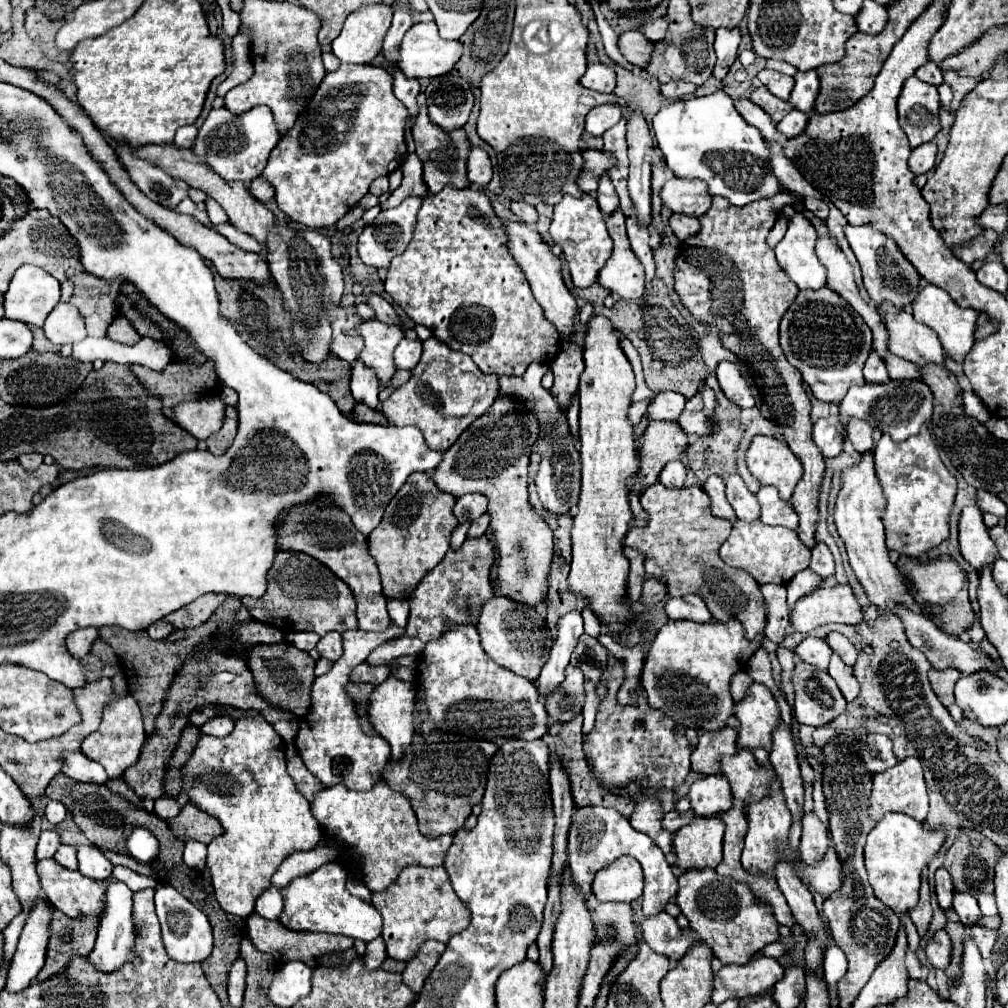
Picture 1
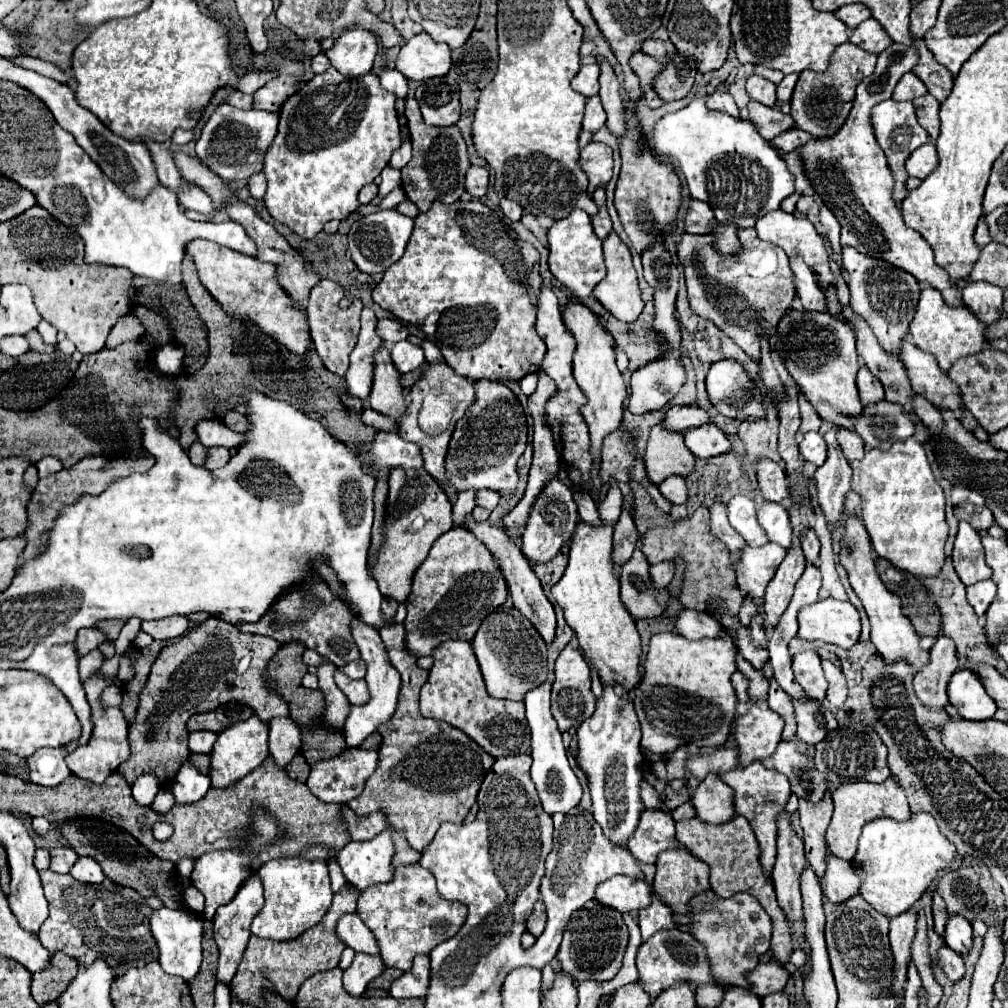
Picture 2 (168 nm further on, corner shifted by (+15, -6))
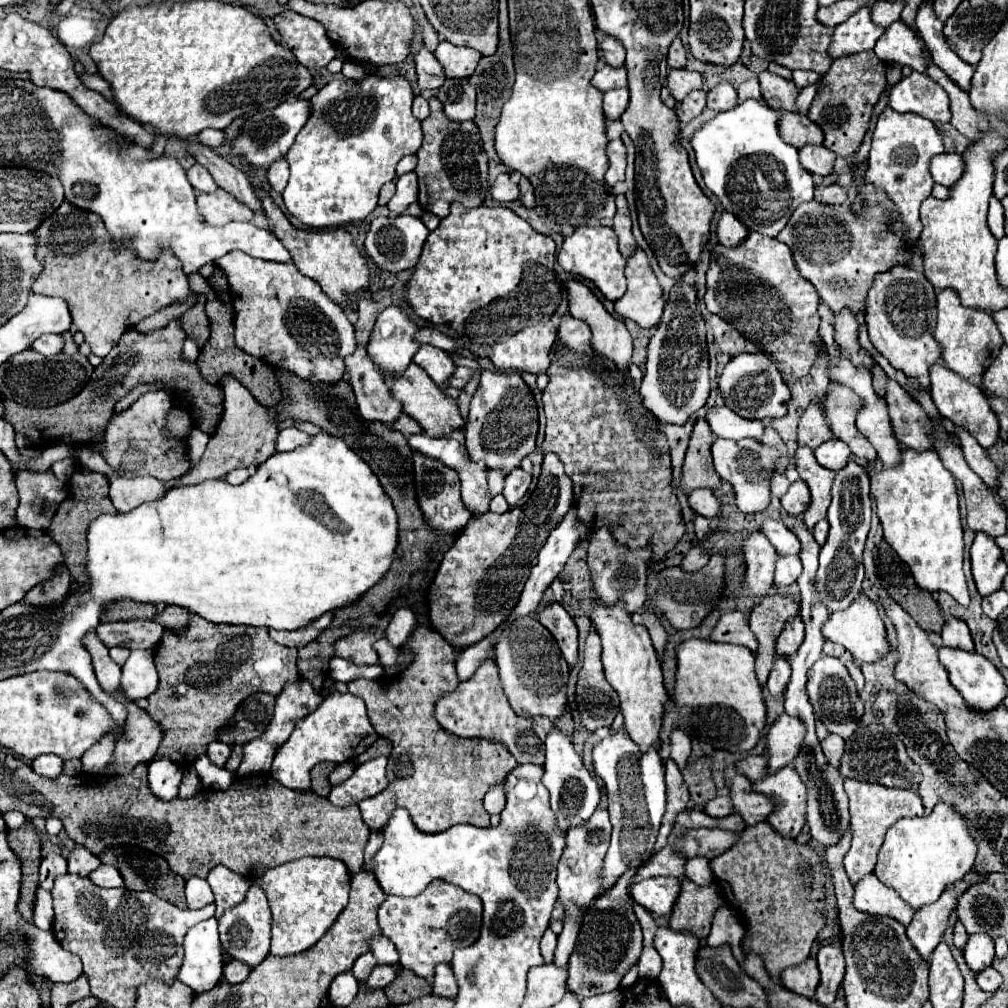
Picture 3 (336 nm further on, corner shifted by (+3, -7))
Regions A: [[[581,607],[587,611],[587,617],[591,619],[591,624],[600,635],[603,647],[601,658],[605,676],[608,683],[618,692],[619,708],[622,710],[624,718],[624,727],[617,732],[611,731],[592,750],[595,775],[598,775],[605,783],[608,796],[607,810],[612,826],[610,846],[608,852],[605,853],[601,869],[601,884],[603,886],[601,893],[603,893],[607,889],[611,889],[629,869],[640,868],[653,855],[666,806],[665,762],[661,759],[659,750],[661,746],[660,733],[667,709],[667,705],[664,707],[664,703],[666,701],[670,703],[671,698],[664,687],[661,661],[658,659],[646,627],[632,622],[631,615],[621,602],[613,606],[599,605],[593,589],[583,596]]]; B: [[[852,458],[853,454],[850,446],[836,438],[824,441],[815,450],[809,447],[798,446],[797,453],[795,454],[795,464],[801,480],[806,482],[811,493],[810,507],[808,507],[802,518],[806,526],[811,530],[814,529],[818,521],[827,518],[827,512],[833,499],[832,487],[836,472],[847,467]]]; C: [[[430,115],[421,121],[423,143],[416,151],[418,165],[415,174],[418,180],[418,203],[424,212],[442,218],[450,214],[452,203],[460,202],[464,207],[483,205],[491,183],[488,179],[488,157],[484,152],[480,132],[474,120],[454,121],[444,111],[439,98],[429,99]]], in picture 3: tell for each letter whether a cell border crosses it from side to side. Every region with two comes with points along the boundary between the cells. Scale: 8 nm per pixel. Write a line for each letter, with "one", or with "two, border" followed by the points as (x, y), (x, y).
A: two, border (623, 727), (629, 738), (642, 753), (651, 746), (658, 750)
B: two, border (814, 450), (813, 454), (817, 461), (825, 468), (835, 472)
C: one

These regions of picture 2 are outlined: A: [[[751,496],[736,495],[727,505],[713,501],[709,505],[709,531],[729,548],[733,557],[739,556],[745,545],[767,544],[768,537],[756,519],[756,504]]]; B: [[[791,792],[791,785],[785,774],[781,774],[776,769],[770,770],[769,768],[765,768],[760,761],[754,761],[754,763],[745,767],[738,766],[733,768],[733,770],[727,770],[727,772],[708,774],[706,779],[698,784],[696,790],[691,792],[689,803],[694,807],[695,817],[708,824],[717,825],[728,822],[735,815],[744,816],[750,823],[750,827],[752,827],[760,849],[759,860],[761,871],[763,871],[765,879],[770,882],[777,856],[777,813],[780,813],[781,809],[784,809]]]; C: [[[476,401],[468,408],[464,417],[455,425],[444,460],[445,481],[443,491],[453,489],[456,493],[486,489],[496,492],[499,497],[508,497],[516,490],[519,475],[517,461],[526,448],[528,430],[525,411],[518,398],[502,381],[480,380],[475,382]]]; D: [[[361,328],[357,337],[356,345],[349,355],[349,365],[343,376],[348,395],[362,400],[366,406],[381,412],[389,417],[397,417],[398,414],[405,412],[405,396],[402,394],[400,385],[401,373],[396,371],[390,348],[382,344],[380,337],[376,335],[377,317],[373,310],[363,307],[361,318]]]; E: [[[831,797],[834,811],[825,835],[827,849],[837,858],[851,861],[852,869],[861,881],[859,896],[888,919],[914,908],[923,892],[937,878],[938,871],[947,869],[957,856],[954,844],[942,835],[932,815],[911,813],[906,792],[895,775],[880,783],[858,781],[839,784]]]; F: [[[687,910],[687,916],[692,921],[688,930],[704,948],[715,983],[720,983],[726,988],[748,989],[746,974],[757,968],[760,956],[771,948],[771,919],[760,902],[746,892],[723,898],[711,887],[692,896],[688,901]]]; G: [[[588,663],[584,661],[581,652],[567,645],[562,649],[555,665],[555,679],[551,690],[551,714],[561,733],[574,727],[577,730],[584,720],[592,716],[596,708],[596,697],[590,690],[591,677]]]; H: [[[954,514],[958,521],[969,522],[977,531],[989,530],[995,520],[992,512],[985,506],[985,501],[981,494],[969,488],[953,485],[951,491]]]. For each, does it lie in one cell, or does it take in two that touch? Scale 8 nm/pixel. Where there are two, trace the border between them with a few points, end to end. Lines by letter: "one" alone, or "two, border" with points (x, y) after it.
A: two, border (727, 505), (726, 517), (731, 527), (746, 544)
B: two, border (718, 774), (732, 790), (732, 804), (735, 814)
C: one
D: two, border (381, 344), (372, 353), (372, 383), (366, 403)
E: two, border (911, 813), (902, 820), (886, 816), (870, 820), (859, 833), (851, 861)
F: one
G: one
H: one

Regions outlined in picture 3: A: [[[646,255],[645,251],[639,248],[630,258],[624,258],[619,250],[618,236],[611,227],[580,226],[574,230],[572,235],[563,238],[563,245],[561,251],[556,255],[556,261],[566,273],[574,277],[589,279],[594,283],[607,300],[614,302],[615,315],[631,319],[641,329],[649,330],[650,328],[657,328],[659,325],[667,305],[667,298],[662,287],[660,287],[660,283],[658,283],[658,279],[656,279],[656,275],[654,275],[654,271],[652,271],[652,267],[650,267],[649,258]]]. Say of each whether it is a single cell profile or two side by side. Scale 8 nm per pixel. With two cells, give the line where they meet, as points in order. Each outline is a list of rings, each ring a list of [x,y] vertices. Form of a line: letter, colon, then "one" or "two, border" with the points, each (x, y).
A: two, border (627, 258), (624, 266), (626, 289), (623, 295), (614, 302)

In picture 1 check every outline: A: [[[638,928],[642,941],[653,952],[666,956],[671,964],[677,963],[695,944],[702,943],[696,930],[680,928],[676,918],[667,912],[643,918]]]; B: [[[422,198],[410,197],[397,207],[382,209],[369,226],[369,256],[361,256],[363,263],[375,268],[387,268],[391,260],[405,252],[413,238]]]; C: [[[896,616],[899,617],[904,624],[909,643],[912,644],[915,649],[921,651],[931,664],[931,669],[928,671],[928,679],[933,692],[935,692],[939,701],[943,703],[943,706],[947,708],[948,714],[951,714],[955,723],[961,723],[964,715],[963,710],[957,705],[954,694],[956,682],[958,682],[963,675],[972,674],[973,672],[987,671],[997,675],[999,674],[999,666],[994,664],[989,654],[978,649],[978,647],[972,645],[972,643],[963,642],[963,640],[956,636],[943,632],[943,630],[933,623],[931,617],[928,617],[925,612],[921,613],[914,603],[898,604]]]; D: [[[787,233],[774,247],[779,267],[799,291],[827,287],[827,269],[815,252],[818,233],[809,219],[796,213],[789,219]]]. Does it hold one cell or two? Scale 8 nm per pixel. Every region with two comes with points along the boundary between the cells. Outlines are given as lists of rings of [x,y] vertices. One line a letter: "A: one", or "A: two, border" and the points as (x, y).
A: one
B: one
C: two, border (931, 667), (943, 669), (950, 666), (964, 674)
D: one

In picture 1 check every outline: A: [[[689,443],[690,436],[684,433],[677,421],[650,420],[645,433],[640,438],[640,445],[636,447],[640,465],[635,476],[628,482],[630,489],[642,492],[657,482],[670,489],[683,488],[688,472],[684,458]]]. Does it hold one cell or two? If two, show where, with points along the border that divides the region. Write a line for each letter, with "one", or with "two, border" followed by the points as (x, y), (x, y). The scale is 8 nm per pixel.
A: two, border (683, 460), (675, 459), (669, 461), (660, 471), (657, 481)

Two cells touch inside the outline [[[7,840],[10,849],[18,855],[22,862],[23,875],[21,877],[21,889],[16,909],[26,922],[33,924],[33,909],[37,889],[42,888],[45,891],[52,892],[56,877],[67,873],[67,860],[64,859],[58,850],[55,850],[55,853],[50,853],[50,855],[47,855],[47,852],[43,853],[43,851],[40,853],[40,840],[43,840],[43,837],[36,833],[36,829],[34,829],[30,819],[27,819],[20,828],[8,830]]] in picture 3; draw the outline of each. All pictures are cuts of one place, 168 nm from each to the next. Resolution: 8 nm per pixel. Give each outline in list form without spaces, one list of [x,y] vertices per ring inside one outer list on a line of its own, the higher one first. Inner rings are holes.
[[[27,819],[18,829],[8,830],[7,840],[10,849],[22,862],[21,889],[16,909],[29,924],[33,924],[36,892],[39,888],[39,868],[43,859],[40,853],[40,840],[43,837],[36,833],[32,820]]]
[[[55,850],[55,853],[44,853],[39,868],[39,888],[52,892],[57,876],[67,873],[67,860]]]

